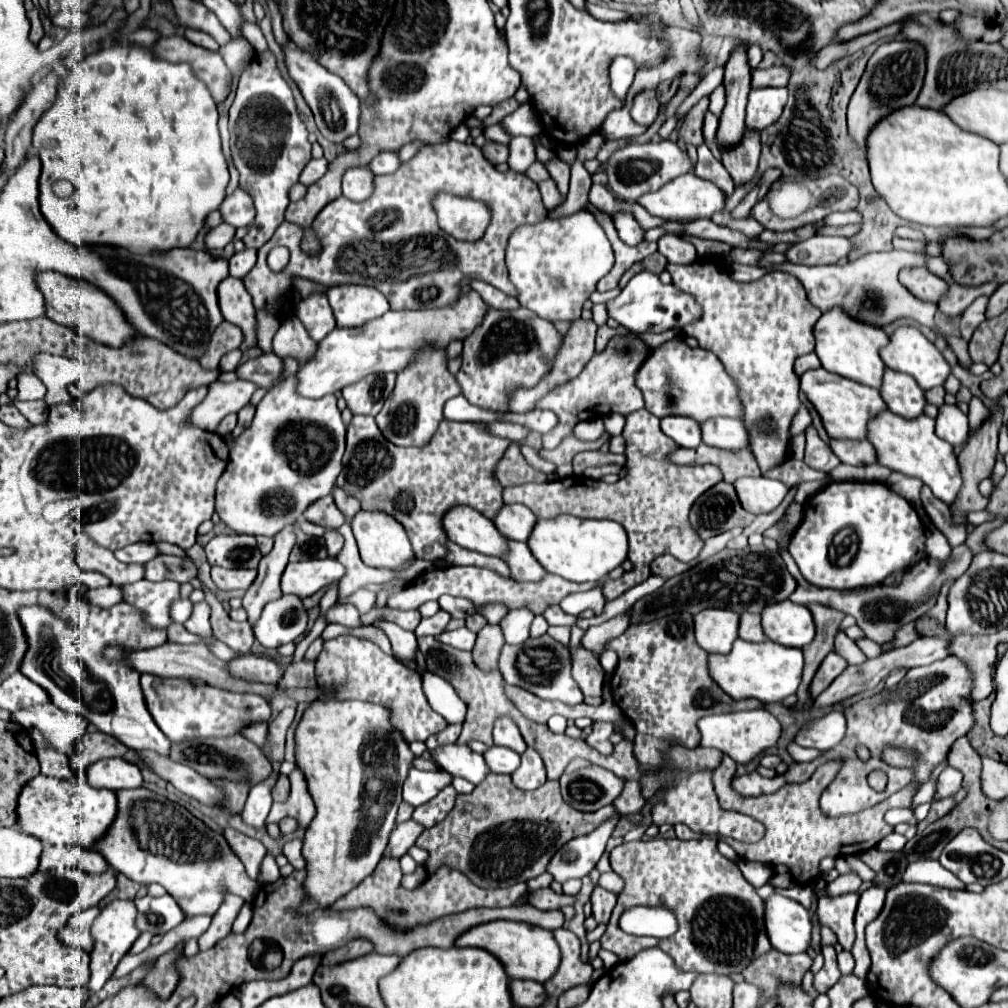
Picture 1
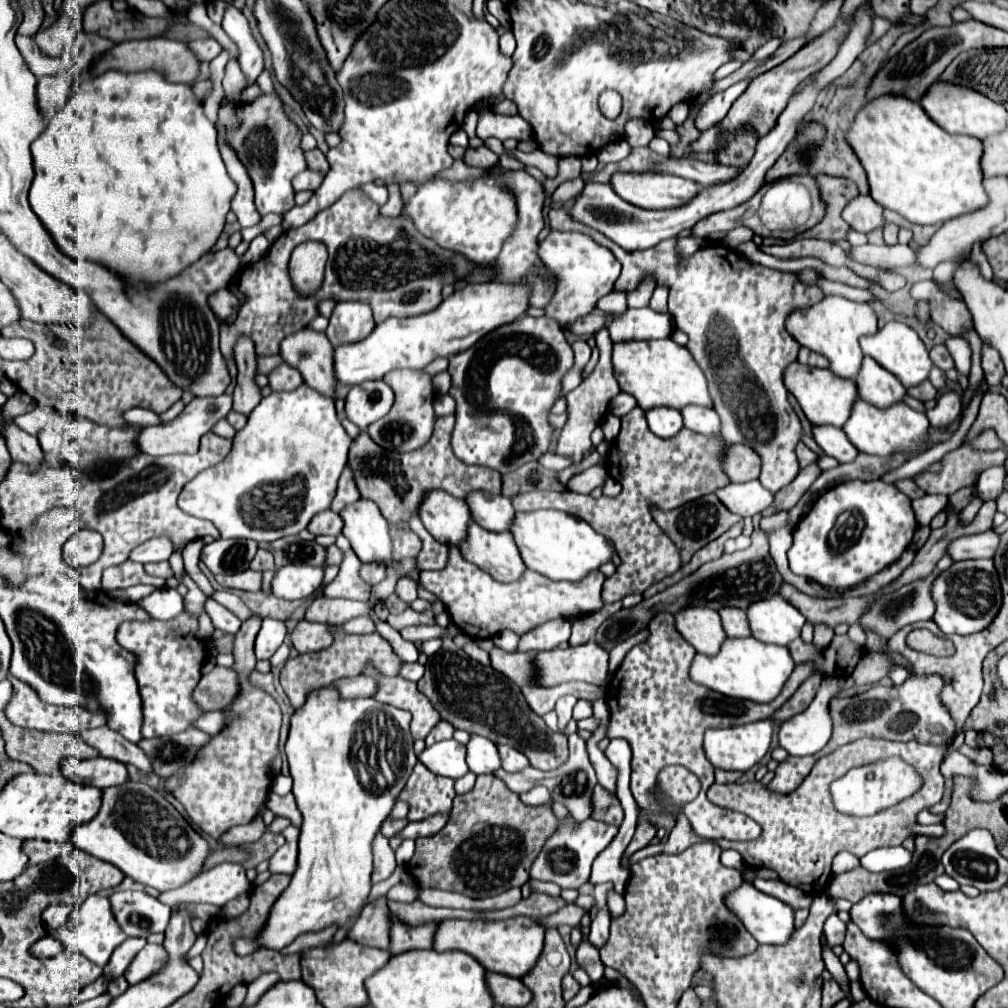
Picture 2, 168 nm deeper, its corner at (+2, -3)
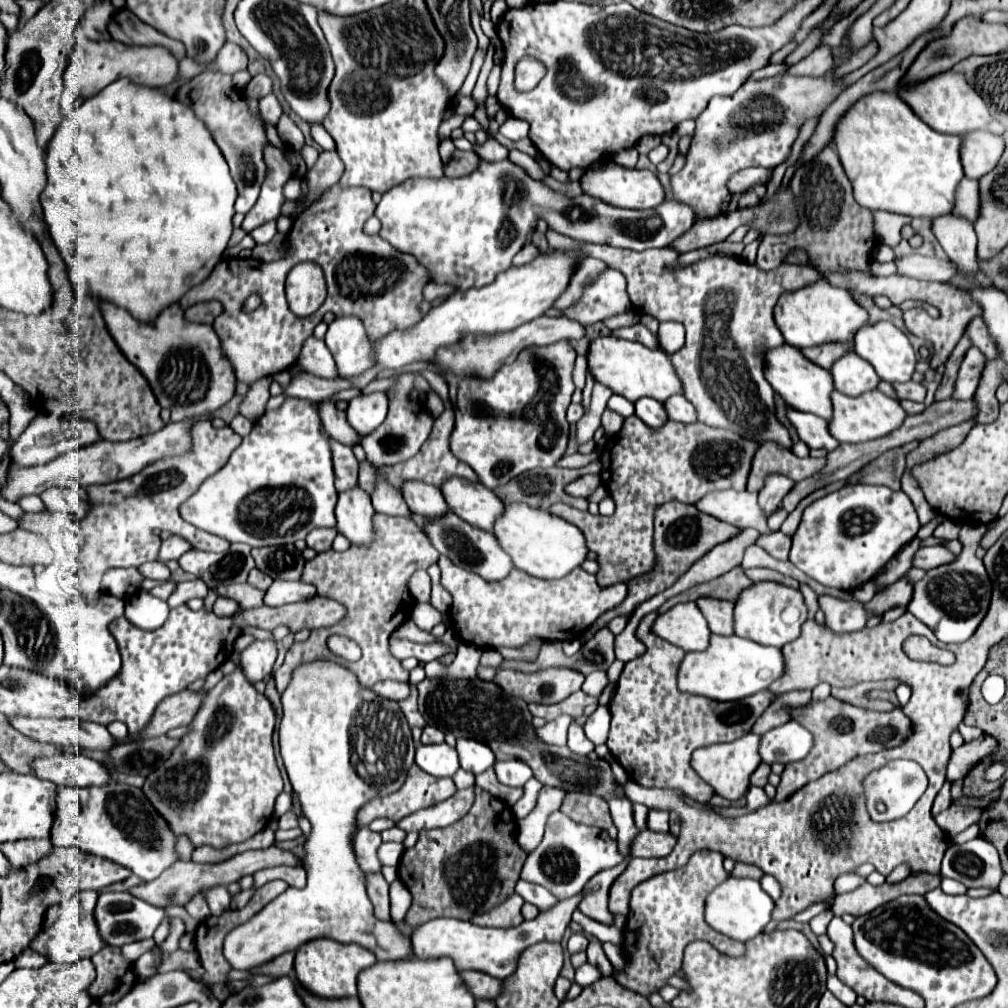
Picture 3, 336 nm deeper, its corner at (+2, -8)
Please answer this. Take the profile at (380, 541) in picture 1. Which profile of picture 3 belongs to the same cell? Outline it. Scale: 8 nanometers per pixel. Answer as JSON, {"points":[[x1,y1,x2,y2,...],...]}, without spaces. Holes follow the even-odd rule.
{"points":[[359,485,339,493,335,515,337,531,343,533,351,543,355,545,369,543,369,539,373,537,371,517,375,515,375,509,371,505,369,495]]}

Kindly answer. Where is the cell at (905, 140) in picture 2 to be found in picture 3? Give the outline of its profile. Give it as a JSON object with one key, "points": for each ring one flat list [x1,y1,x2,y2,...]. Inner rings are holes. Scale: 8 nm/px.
{"points":[[873,91,871,95,863,95,855,105,847,109,843,119,837,121,833,143,837,147,841,165,853,185,855,199,861,207,867,207,871,211,889,211,927,219,953,211,955,189,957,183,963,179,963,167,959,157,961,137,933,131,909,109,905,101,899,99,897,93]]}

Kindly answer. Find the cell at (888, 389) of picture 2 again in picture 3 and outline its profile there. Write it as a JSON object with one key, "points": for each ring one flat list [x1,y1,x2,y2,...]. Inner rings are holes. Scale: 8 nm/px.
{"points":[[845,353,833,363,829,373,833,377,835,389,845,395,861,395,875,389,879,383,873,367,865,359,857,357,857,353]]}

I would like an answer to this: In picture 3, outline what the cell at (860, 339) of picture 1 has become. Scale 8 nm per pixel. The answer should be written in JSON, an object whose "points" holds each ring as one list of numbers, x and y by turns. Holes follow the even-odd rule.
{"points":[[821,277,797,291,785,291,775,305,775,323,785,343,803,349,829,341,851,341,857,329,867,323,867,311,853,301,847,289,833,287,827,277]]}

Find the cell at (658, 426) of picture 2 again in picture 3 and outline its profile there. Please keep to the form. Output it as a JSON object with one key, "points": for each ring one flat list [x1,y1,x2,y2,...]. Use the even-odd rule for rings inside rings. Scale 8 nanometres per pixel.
{"points":[[641,397,635,401,635,415,641,421,645,421,645,425,649,425,649,427,661,427,667,421,663,405,649,397]]}

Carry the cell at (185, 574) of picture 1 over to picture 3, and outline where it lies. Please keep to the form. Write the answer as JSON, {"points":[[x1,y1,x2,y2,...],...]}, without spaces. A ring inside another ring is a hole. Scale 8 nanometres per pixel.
{"points":[[153,561,153,563,145,563,141,567,137,567,137,571,147,577,147,579,157,579,157,581,167,581,169,579,169,569,165,563,161,561]]}

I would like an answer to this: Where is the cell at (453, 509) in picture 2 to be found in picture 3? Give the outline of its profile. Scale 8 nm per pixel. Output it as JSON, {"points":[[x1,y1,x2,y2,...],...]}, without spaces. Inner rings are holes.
{"points":[[405,481,401,485,401,495,407,503,407,507,413,513,419,513,421,517,439,517,449,511,439,487,427,485,423,481]]}

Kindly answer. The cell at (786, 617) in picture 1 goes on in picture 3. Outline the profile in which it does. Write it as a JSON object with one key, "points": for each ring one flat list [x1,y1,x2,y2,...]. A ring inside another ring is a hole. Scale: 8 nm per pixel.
{"points":[[757,581,743,589,735,601,735,635,757,641,761,645,783,647,801,635,801,625,807,619,807,605,799,589,775,583]]}

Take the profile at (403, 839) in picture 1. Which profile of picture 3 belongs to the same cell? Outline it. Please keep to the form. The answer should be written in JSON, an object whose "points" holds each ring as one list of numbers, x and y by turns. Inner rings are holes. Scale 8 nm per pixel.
{"points":[[475,787,469,789,461,789,457,791,453,797,427,807,427,809,419,809,413,815,403,817,401,821,397,821,397,827,401,827,403,831,421,831,421,829,433,829,433,827,447,827,455,821,459,821,473,805,475,801]]}

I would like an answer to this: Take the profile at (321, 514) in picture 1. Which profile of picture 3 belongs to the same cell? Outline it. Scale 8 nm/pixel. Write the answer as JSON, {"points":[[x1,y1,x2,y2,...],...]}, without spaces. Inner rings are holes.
{"points":[[317,529,317,531,311,531,305,539,307,547,315,549,317,553,323,553,323,551,329,551,331,549,331,543,335,539,337,531,335,529]]}

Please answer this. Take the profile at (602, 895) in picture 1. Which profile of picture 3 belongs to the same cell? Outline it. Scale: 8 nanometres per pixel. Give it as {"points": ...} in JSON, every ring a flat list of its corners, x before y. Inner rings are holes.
{"points":[[597,941,589,943,589,947,587,947,587,961,601,971,601,977,611,977,613,975,613,967,611,967,609,959,605,957,605,953,601,949,601,943,597,943]]}

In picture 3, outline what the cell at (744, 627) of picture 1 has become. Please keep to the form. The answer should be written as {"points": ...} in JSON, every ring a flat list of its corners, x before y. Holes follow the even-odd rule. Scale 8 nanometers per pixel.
{"points":[[701,597,695,603,705,615,711,633,733,635,733,603,731,601]]}

